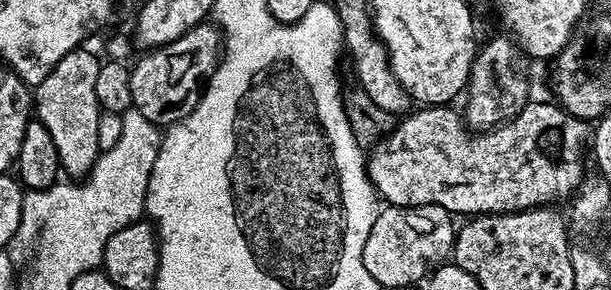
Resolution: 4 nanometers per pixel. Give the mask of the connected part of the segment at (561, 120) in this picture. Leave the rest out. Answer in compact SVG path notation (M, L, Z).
M530 101L508 122L479 133L469 130L462 122L461 112L451 111L451 106L421 106L416 109L420 111L405 114L391 135L385 135L371 148L366 159L368 180L385 204L393 207L438 205L449 213L464 215L460 217L527 211L530 207L556 205L559 199L571 200L586 178L580 146L589 142L590 127L585 120L575 119L563 107L552 103Z

